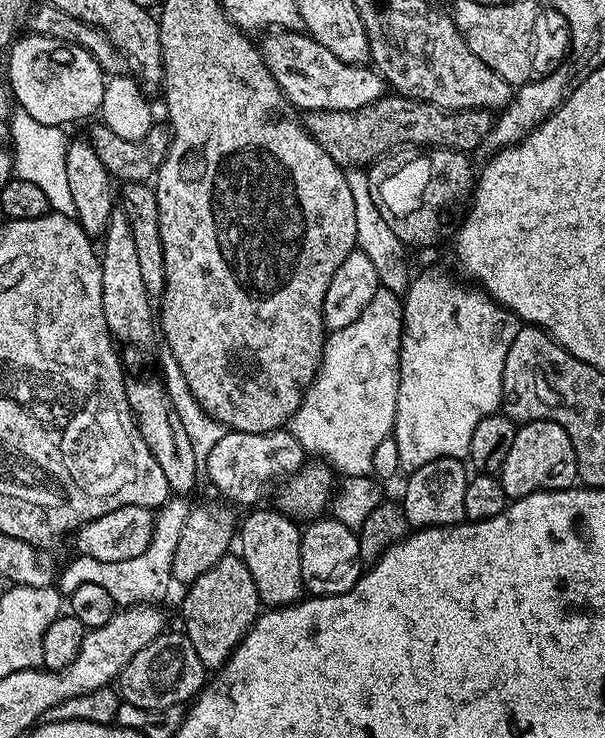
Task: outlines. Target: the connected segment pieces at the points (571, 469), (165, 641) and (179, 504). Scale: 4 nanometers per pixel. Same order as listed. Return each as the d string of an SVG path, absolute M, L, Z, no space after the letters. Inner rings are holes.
M530 420L521 423L514 434L514 442L506 453L506 462L502 462L498 473L502 482L502 490L506 490L509 501L520 500L535 492L553 492L563 488L571 488L577 483L576 451L570 442L570 434L558 422L553 420Z
M165 631L146 650L140 650L126 662L118 677L118 692L123 703L139 708L170 707L175 704L187 705L205 687L206 669L202 658L190 646L190 638L183 631Z
M170 496L164 505L161 505L158 513L155 515L155 530L152 532L152 542L146 551L136 558L126 559L124 562L98 562L89 556L77 555L68 565L61 567L56 586L64 596L71 596L79 586L93 583L101 586L109 592L110 598L114 598L119 607L132 607L135 604L159 603L168 592L170 584L174 582L172 574L174 552L177 550L178 539L181 538L182 528L185 525L186 518L192 511L191 501L184 496Z

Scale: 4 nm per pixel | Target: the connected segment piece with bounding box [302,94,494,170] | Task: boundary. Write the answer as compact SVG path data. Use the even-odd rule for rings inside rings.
M386 94L383 99L375 100L369 108L360 108L357 112L339 112L338 110L326 110L325 112L310 112L303 117L302 123L308 129L308 133L316 139L318 146L334 158L334 162L345 169L363 169L372 165L380 157L386 156L405 146L419 146L422 149L449 148L455 152L472 154L472 151L483 145L490 134L494 123L491 111L475 108L474 110L458 110L448 112L445 108L439 108L433 104L427 104L424 100L411 100L408 96L399 94Z

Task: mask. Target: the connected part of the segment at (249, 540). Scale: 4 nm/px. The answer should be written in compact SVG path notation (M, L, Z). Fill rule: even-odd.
M264 507L249 511L252 513L245 520L243 517L238 528L238 544L244 547L242 559L250 570L250 578L254 578L254 586L258 586L261 601L272 608L283 608L295 604L306 592L300 557L302 528L291 516L284 515L275 507Z

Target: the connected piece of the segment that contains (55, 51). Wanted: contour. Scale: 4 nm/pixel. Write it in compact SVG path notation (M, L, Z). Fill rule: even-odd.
M39 34L27 35L21 35L6 52L6 79L19 111L30 114L34 122L61 126L69 126L87 116L95 117L100 110L106 83L106 74L100 68L100 63L77 44L58 42Z

